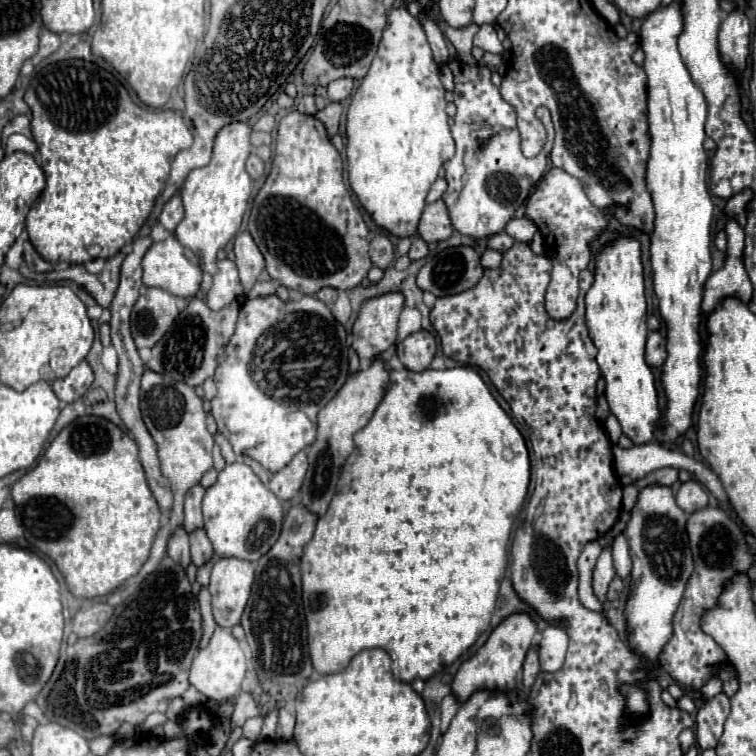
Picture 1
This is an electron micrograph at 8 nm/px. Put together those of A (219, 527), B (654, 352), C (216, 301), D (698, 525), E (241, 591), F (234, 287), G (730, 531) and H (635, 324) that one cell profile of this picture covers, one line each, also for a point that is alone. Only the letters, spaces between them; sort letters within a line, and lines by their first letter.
A
B
C F
D G
E
H

